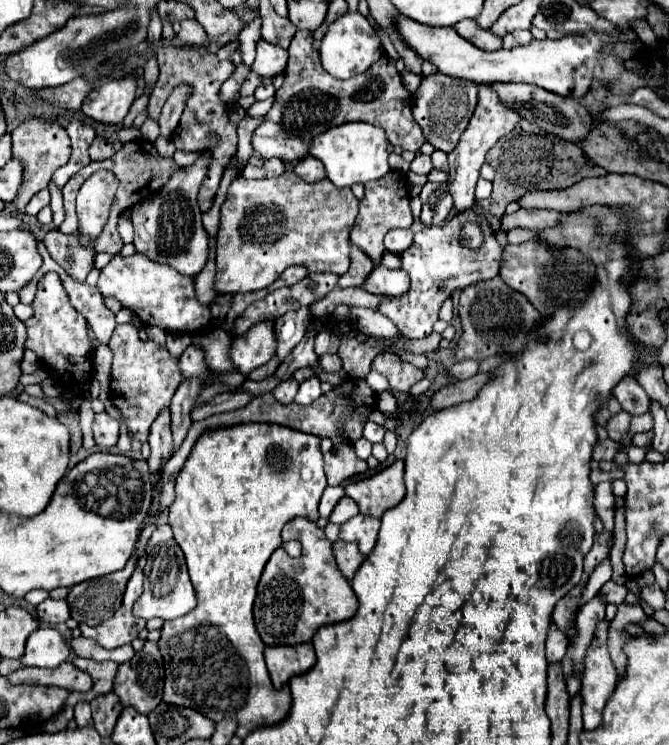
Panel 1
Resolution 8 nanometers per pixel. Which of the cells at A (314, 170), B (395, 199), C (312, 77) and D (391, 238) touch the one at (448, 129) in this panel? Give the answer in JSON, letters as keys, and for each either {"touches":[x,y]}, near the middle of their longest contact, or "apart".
{"A":"apart","B":"apart","C":{"touches":[416,121]},"D":"apart"}

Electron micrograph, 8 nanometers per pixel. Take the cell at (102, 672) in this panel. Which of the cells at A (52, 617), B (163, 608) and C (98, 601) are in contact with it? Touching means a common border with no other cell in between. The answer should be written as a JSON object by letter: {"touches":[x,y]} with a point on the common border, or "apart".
{"A":"apart","B":"apart","C":"apart"}

